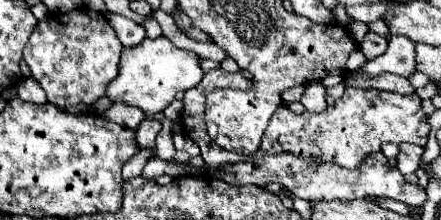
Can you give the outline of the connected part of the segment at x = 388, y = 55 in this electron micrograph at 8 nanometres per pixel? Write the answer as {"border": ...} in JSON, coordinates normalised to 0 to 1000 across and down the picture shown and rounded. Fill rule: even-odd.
{"border":[[[887,164],[882,173],[882,218],[873,245],[828,273],[828,291],[796,327],[800,345],[828,345],[828,355],[850,355],[873,327],[905,336],[905,345],[927,345],[941,318],[941,191],[927,191],[914,164]]]}

